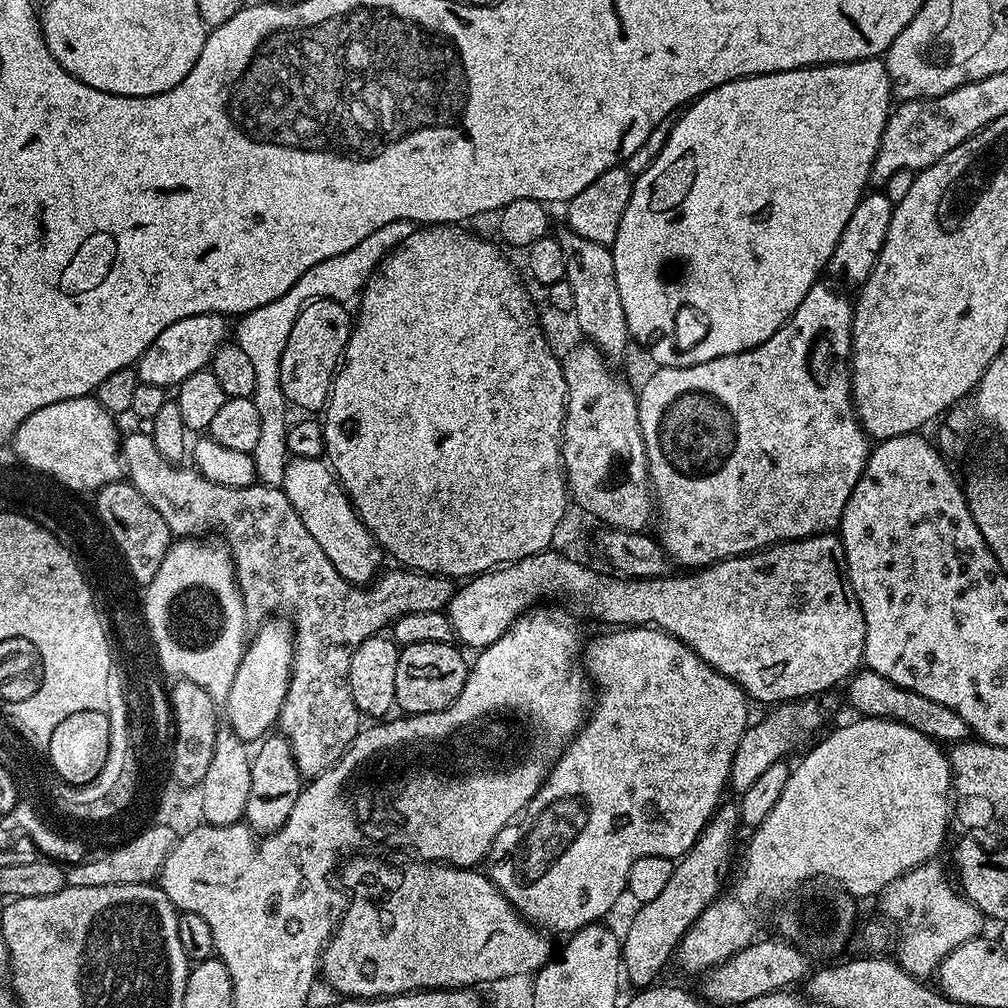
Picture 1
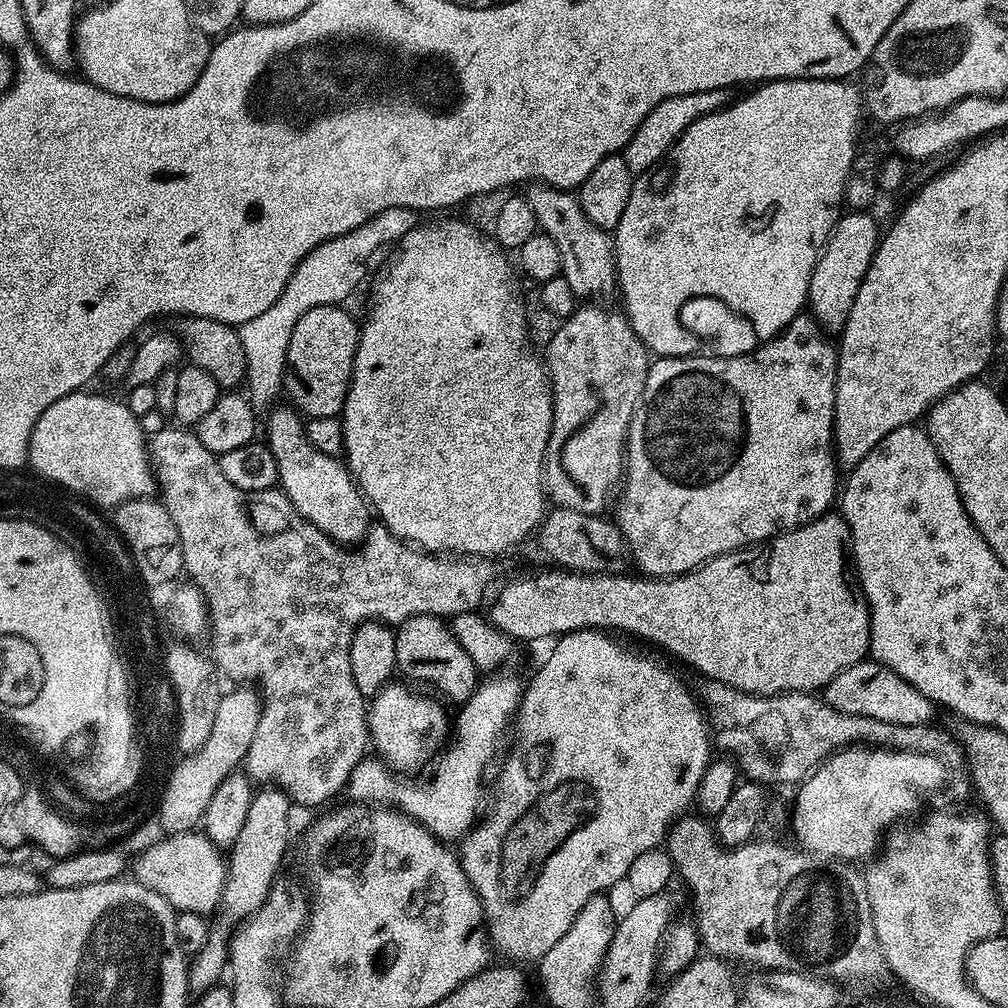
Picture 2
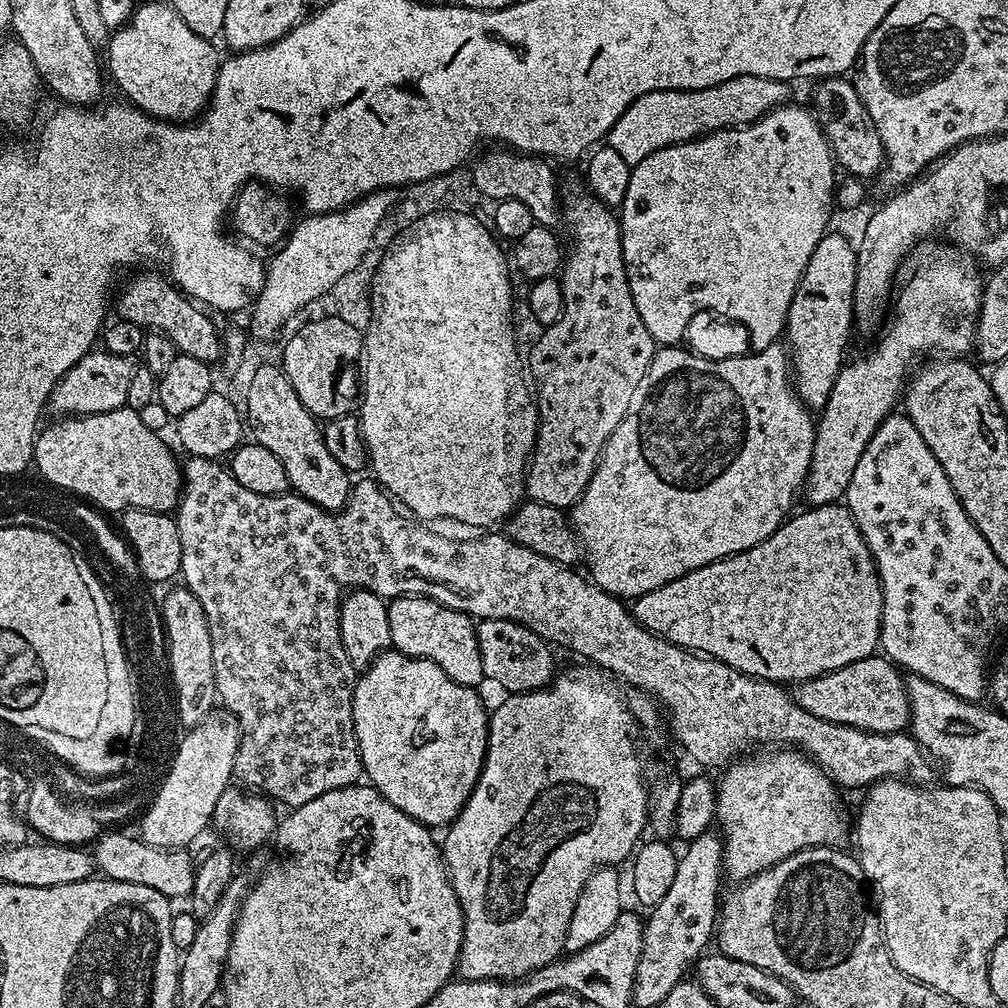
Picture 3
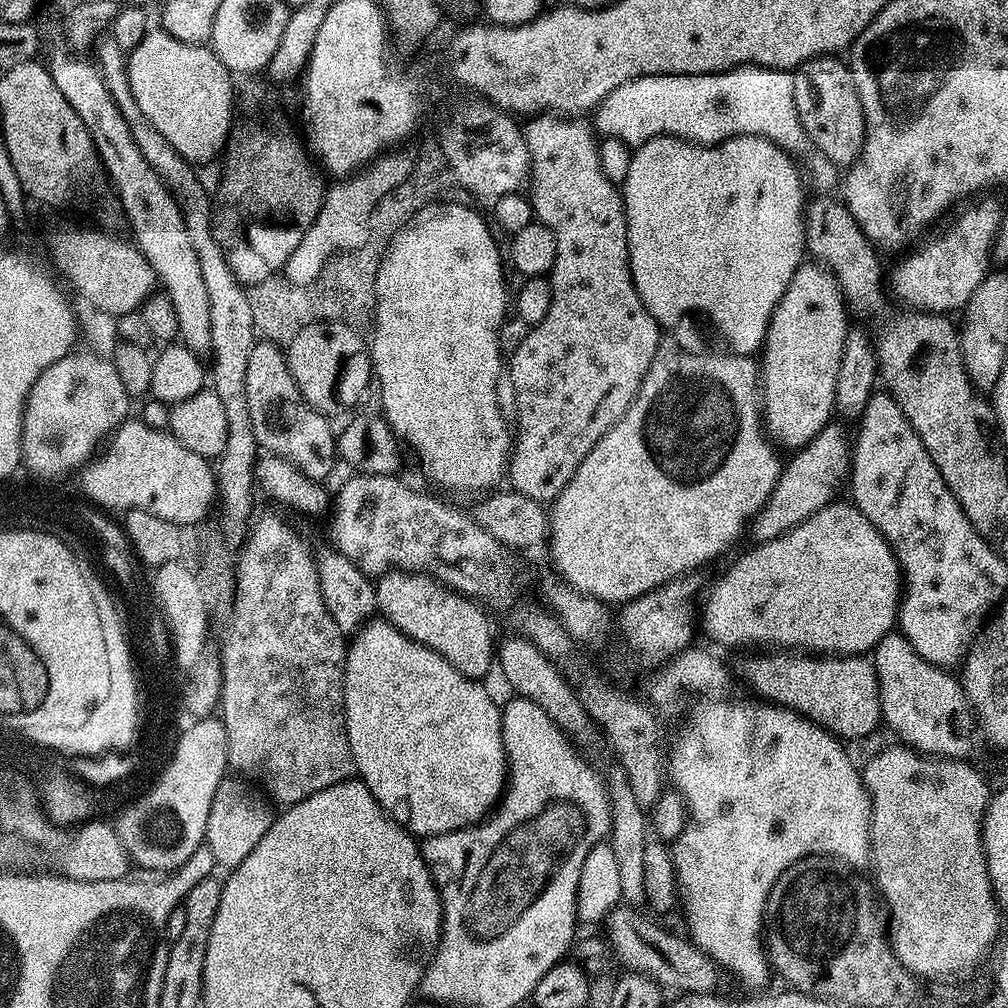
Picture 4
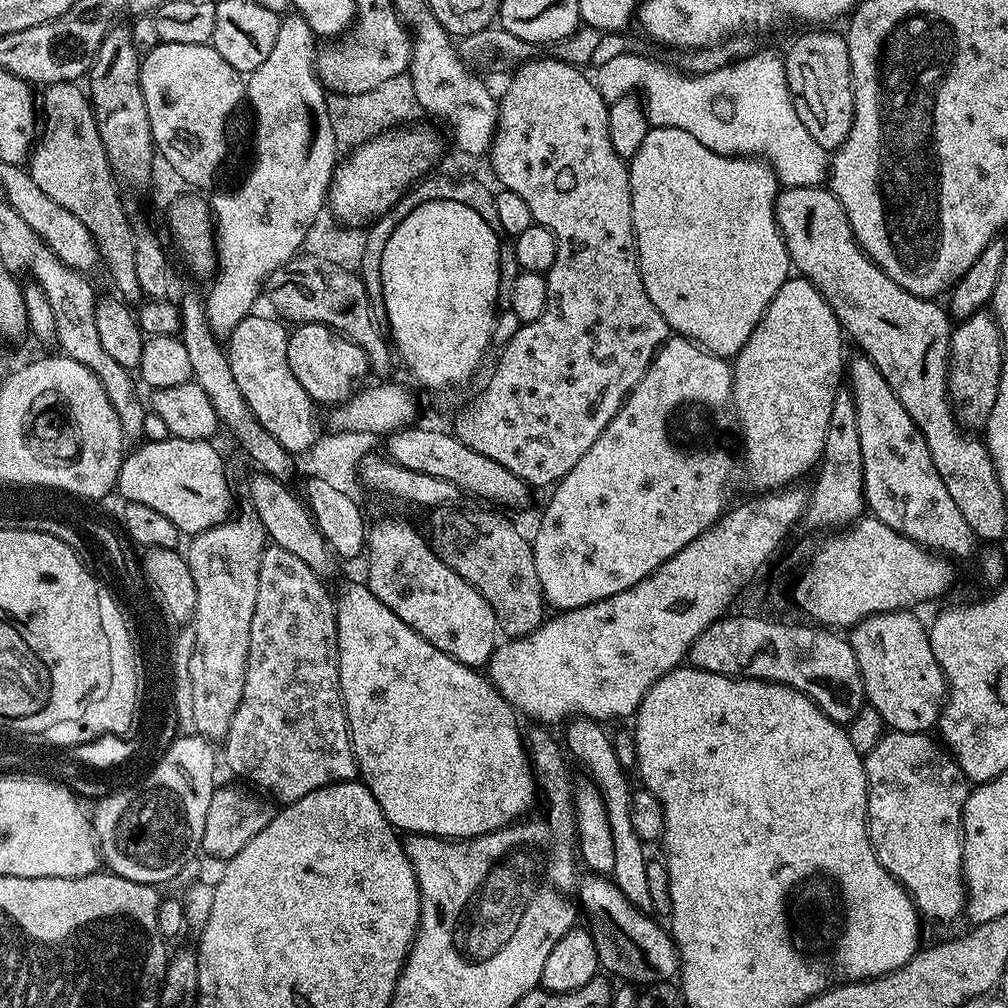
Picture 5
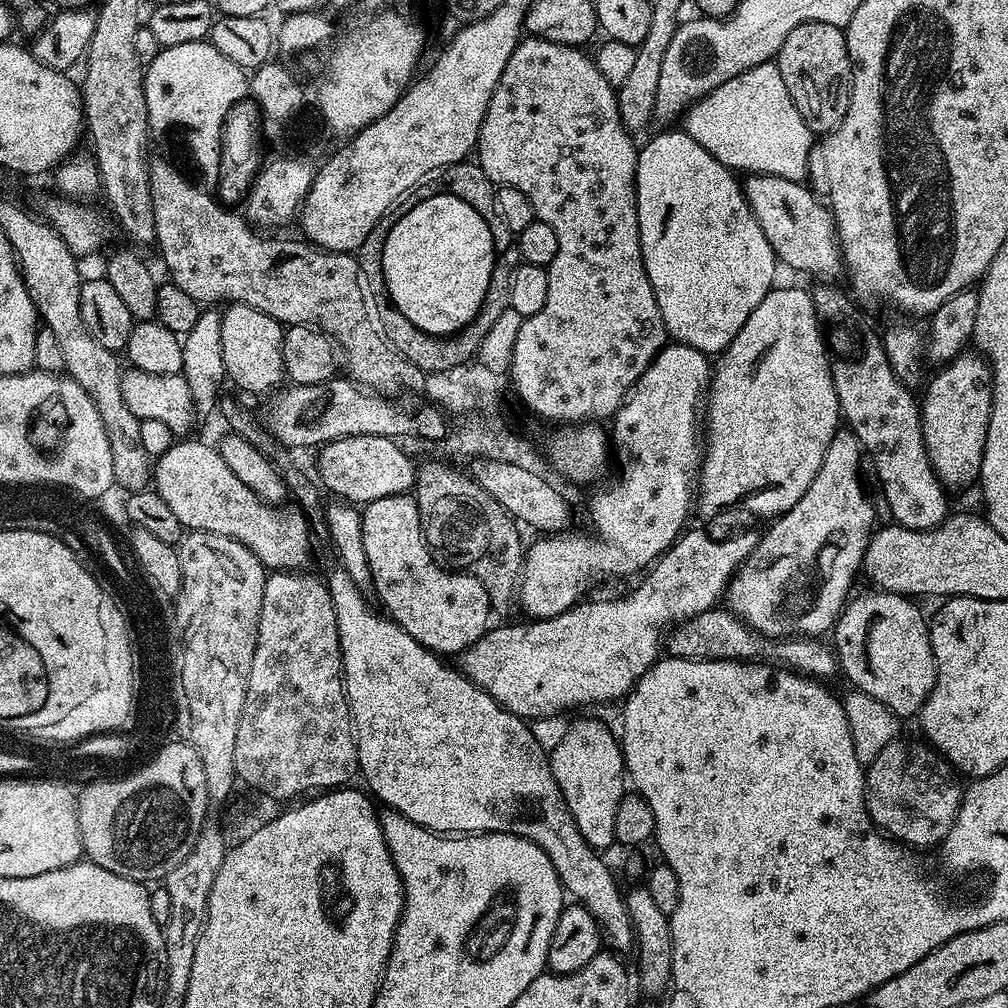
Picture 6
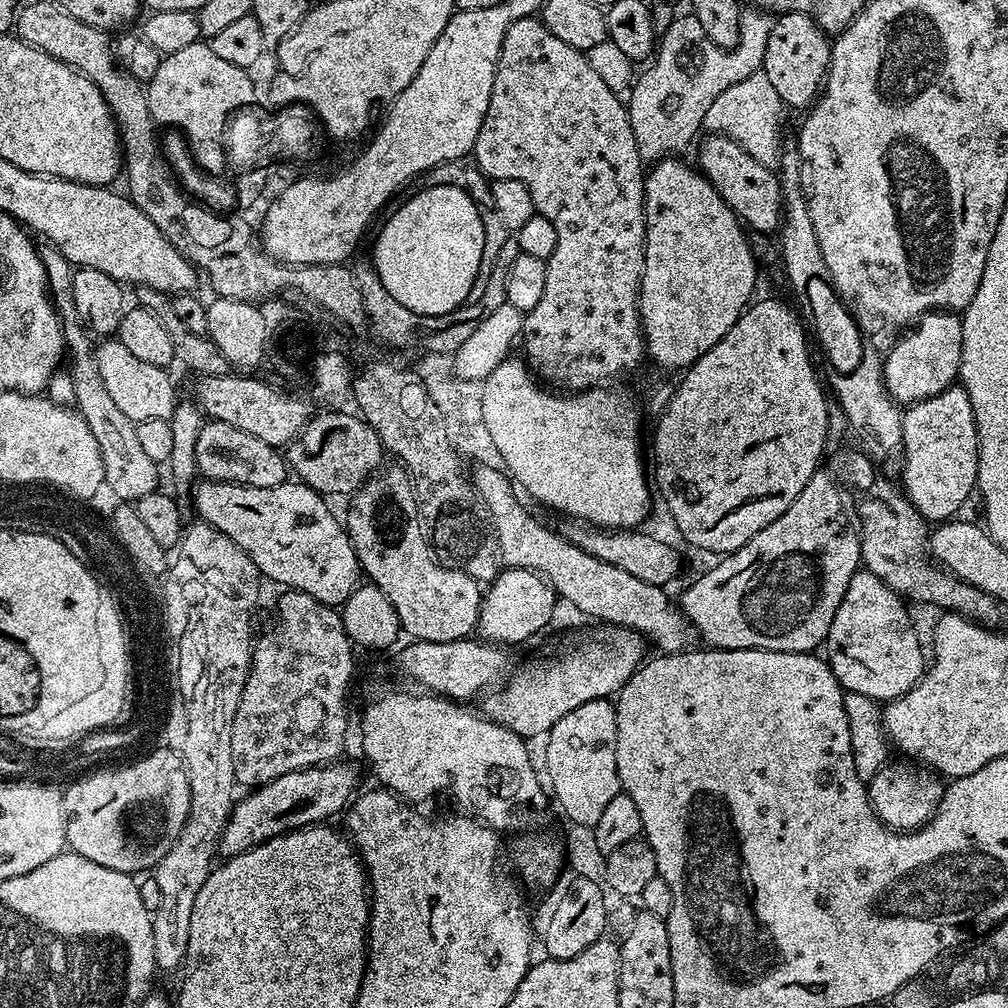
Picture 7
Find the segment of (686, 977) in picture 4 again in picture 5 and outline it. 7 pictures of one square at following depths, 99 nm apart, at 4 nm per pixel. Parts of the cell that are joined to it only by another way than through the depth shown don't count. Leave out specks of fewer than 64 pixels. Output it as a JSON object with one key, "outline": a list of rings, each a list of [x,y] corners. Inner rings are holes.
{"outline":[[[588,874],[585,877],[578,884],[578,904],[583,915],[584,912],[588,915],[586,924],[594,938],[601,969],[621,976],[624,979],[621,981],[632,986],[671,981],[672,975],[675,977],[681,971],[681,959],[669,929],[659,919],[634,906],[608,876]]]}

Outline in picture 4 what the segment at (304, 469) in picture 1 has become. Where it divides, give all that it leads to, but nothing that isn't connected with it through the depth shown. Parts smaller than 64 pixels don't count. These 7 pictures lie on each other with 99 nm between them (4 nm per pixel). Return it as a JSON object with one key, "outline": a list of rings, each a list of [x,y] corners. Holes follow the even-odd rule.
{"outline":[[[256,342],[253,345],[250,350],[250,362],[246,362],[246,402],[250,406],[250,422],[254,430],[254,438],[265,453],[286,458],[294,466],[298,466],[298,470],[302,470],[306,478],[321,482],[327,481],[326,478],[331,474],[332,467],[338,464],[337,433],[334,428],[332,432],[332,424],[328,421],[331,419],[317,408],[311,408],[302,398],[290,374],[288,358],[281,345],[269,342]]]}

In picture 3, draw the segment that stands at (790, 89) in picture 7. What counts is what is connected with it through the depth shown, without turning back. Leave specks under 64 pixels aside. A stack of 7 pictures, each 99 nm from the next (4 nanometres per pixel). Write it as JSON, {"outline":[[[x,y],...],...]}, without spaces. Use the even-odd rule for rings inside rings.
{"outline":[[[830,76],[821,79],[816,86],[811,107],[837,165],[847,175],[858,176],[865,182],[871,181],[871,176],[879,177],[884,166],[882,138],[878,138],[878,126],[874,126],[874,118],[870,118],[866,106],[860,101],[855,83],[844,76]]]}

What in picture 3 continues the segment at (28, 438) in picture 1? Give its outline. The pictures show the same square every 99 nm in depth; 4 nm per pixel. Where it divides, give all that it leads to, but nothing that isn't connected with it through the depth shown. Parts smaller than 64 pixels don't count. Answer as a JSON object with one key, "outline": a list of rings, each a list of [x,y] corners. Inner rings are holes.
{"outline":[[[127,406],[93,416],[69,416],[53,419],[53,424],[39,429],[34,449],[34,468],[43,479],[56,480],[58,486],[76,488],[105,513],[119,514],[125,508],[171,513],[180,503],[182,464],[164,445],[164,436],[146,428],[139,411]]]}

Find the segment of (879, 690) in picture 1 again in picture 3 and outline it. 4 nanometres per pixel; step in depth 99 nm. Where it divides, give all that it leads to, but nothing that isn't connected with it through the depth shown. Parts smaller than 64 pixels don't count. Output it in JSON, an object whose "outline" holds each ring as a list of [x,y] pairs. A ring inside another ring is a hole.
{"outline":[[[880,654],[850,662],[850,666],[842,666],[818,678],[801,680],[791,689],[791,694],[798,706],[810,710],[814,718],[826,718],[826,722],[838,722],[867,732],[903,732],[912,719],[905,677],[901,669]]]}

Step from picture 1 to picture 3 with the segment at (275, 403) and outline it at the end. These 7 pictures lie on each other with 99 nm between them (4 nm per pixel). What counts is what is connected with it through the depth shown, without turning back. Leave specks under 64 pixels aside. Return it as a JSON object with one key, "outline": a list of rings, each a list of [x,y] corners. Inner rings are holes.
{"outline":[[[382,188],[376,192],[370,193],[368,196],[364,196],[362,199],[351,204],[348,208],[342,208],[336,212],[326,212],[326,213],[317,213],[310,214],[306,217],[303,217],[304,220],[300,219],[295,223],[295,226],[291,229],[291,232],[287,235],[287,242],[282,249],[272,260],[269,261],[267,268],[265,269],[265,278],[263,290],[260,291],[259,295],[255,297],[251,312],[252,318],[250,320],[250,330],[258,338],[268,338],[274,335],[296,312],[301,312],[308,307],[314,299],[321,297],[322,295],[328,293],[332,286],[336,284],[339,278],[346,275],[346,273],[351,272],[353,268],[359,265],[364,255],[367,253],[369,247],[372,244],[372,241],[376,235],[377,228],[385,221],[389,219],[391,212],[395,209],[396,203],[399,201],[400,194],[397,189],[393,188]]]}

